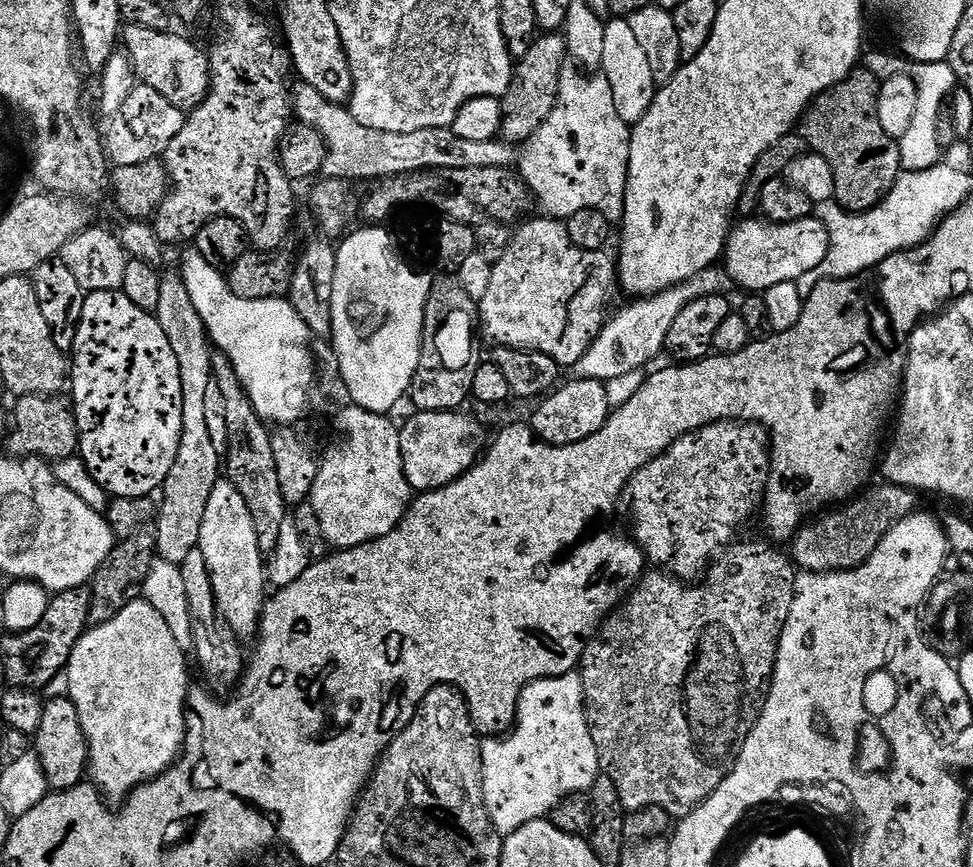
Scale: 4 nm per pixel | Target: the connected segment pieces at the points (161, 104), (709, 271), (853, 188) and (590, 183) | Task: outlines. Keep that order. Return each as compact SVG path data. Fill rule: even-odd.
M137 83L136 89L122 105L122 110L107 121L108 132L103 133L104 150L116 168L138 166L138 162L150 162L163 157L164 151L178 138L186 119L186 113L174 102L166 102L158 90Z
M713 266L702 270L702 274L690 278L685 284L667 288L657 296L633 299L629 308L622 309L613 320L611 317L605 323L595 342L589 346L586 354L582 354L582 358L574 366L575 379L605 382L631 371L647 369L647 364L664 352L666 334L670 334L674 318L678 318L678 314L682 314L682 310L686 310L686 306L690 306L690 302L698 298L721 295L725 291L724 284L726 285L725 273Z
M853 70L842 82L814 97L798 125L799 135L806 138L809 149L830 164L834 174L834 200L846 212L869 212L871 208L876 208L895 186L902 171L899 143L890 138L886 130L882 130L882 121L878 119L878 94L881 83L881 77L870 71Z
M565 66L555 110L519 149L518 175L545 217L567 221L578 210L589 208L606 214L616 226L624 218L631 141L632 128L618 115L608 79L603 74L585 74L579 67Z

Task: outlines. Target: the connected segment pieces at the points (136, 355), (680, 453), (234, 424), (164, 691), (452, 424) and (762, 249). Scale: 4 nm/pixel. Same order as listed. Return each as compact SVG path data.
M123 291L115 292L90 292L84 297L84 305L82 306L82 322L78 322L78 334L74 338L74 346L70 353L70 392L72 388L72 396L70 395L70 403L76 414L76 421L80 430L80 447L78 449L79 459L84 461L86 467L90 470L90 474L94 478L94 482L98 482L98 486L102 486L108 491L109 497L115 498L121 496L127 500L137 500L143 496L151 497L152 491L163 489L164 480L170 474L170 466L174 466L174 458L178 458L178 446L182 438L182 428L180 427L180 375L178 374L178 358L174 358L174 350L170 347L170 338L166 338L166 330L162 330L162 326L156 320L155 315L151 312L143 312L138 306L134 306L134 302L130 302L130 298L126 298Z
M723 420L686 434L670 445L667 452L642 466L624 489L623 499L626 504L628 500L628 512L632 515L631 535L645 557L656 563L653 565L663 566L685 582L695 581L705 575L710 561L721 551L720 544L731 545L737 539L736 531L761 511L771 471L768 433L758 424Z
M217 355L212 361L212 379L218 390L222 390L222 399L226 406L226 478L235 486L238 494L246 498L246 506L250 506L260 551L271 554L278 546L278 534L281 533L282 522L286 518L282 486L278 486L278 466L274 458L272 432L266 421L254 410L242 382L238 382L238 374L234 374L231 362L222 355Z
M143 598L126 606L126 610L122 610L114 618L110 618L110 622L89 627L85 631L84 637L78 642L78 646L74 646L74 654L70 654L70 662L66 669L66 677L68 676L66 695L69 700L74 702L74 706L78 710L78 720L82 722L82 732L86 734L88 743L87 775L90 777L91 783L95 784L109 801L123 801L138 785L153 780L156 776L162 775L167 768L171 768L179 760L180 753L184 751L184 735L186 734L184 713L188 706L190 687L188 664L184 661L184 656L186 656L185 649L180 648L178 642L174 642L174 634L170 634L170 626L166 626L162 614L158 614L158 610L154 610L154 606L150 606Z
M457 410L454 412L416 412L412 414L405 424L400 428L400 445L402 446L402 466L406 474L406 482L412 488L413 493L432 492L436 488L446 486L450 482L454 482L463 472L468 472L473 464L477 463L478 457L482 452L482 444L480 448L480 424L472 416L467 416L467 411Z
M744 218L728 233L722 268L727 279L745 288L745 293L762 294L770 286L778 286L778 282L800 280L802 274L810 274L810 270L822 266L822 258L826 258L831 245L830 234L818 218L789 224L771 224L763 218Z

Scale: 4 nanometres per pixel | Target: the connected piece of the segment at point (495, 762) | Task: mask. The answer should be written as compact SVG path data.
M579 671L527 684L520 693L514 727L499 738L485 739L480 753L486 810L490 814L490 822L494 822L494 830L505 838L530 822L551 817L554 806L558 806L558 802L567 796L579 792L591 793L594 782L602 773L592 737L592 725L588 722L584 707L584 681L580 679Z

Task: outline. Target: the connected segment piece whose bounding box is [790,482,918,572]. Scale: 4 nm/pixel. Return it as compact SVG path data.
M880 482L877 488L871 488L843 506L817 515L801 527L790 544L790 556L797 569L806 572L845 572L847 568L857 568L866 562L866 558L870 558L870 554L874 554L878 542L882 542L884 535L896 523L917 511L917 493L913 489L899 488L887 482Z

